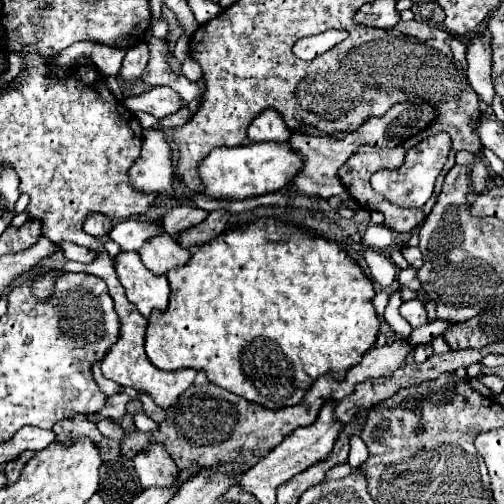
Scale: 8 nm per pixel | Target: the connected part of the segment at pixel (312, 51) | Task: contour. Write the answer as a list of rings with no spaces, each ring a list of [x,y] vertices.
[[[328,29],[320,35],[312,35],[312,37],[304,37],[300,39],[292,51],[296,57],[300,59],[314,59],[318,57],[320,53],[326,53],[330,51],[334,45],[338,45],[340,41],[346,39],[346,31],[338,31],[338,29]]]

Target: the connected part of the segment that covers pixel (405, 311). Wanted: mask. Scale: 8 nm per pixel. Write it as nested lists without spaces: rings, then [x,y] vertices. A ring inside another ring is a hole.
[[[420,299],[404,301],[402,307],[400,307],[400,315],[402,315],[412,327],[420,327],[420,325],[426,325],[426,323],[428,323],[426,309],[424,309],[424,305],[422,305]]]

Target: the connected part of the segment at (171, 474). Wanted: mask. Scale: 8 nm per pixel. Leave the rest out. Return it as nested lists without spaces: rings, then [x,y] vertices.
[[[156,445],[148,453],[134,457],[134,469],[138,473],[142,489],[148,487],[176,487],[176,463],[164,447]]]

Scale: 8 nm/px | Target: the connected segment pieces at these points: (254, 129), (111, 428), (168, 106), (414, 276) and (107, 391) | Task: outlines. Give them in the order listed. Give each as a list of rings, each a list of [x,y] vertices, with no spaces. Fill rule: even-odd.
[[[274,109],[262,111],[248,127],[248,139],[252,143],[256,143],[256,141],[280,141],[280,143],[284,143],[290,139],[290,135],[292,135],[292,131],[284,123],[282,115]]]
[[[100,419],[100,421],[96,421],[96,427],[98,427],[98,431],[100,431],[104,437],[112,437],[112,439],[122,441],[124,429],[122,429],[120,425],[116,425],[112,419]]]
[[[152,87],[148,93],[144,93],[140,97],[124,99],[122,103],[132,113],[144,111],[144,113],[154,115],[156,119],[172,115],[172,113],[176,113],[176,111],[180,111],[184,107],[184,101],[180,99],[180,95],[170,87]]]
[[[408,267],[408,269],[400,271],[400,277],[398,277],[398,281],[400,281],[400,285],[402,285],[402,287],[414,289],[414,291],[418,291],[418,289],[420,289],[420,279],[418,279],[418,269],[414,269],[414,267]]]
[[[96,365],[94,367],[94,377],[96,377],[96,381],[98,381],[98,387],[104,391],[104,395],[114,395],[114,393],[118,393],[118,389],[120,389],[120,385],[118,383],[114,383],[114,381],[110,381],[110,379],[106,379],[104,375],[102,375],[102,371],[100,371],[100,365]]]

